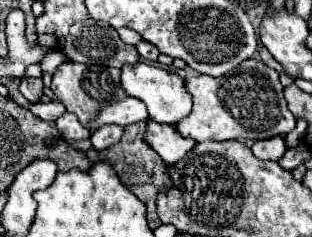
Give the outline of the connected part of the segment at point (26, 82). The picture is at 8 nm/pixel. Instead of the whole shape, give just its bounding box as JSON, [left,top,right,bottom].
[19,77,43,103]

